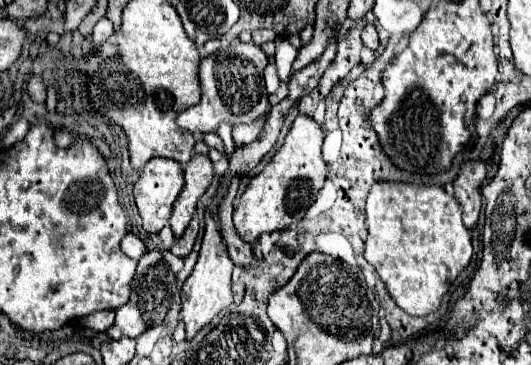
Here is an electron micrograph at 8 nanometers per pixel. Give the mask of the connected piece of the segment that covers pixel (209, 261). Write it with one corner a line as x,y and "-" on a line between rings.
207,209
205,213
205,235
199,251
199,259
195,263
193,273
187,277
181,289
181,311
183,311
183,323
187,339
193,339
193,335
207,325
219,311
229,307
233,303
233,291
231,291
231,273
233,273
233,261
229,257
225,239
217,227
217,221
213,219
213,213

